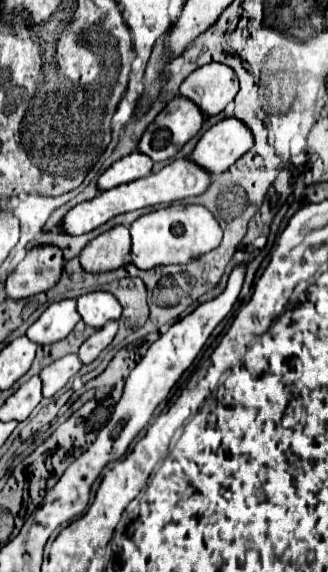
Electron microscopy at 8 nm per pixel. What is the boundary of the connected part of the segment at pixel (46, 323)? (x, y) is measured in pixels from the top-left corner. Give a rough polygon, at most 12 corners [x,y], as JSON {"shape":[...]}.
{"shape":[[75,299],[49,305],[27,329],[37,345],[65,339],[81,321]]}

